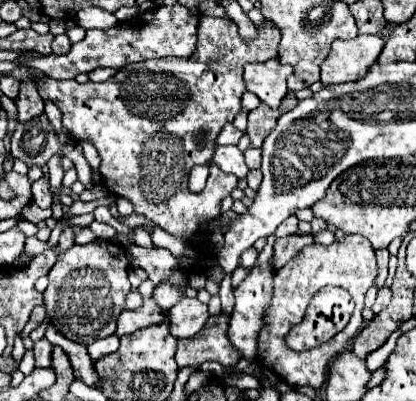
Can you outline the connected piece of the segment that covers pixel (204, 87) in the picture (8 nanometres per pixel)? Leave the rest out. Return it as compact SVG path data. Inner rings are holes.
M201 16L197 38L197 50L189 58L161 58L127 64L117 70L111 80L101 84L79 84L77 80L53 78L37 84L39 94L53 100L63 112L63 126L77 138L89 138L97 148L101 156L99 172L103 176L105 188L111 194L127 198L135 206L137 214L149 218L155 226L185 242L197 236L205 236L201 232L203 222L215 220L221 214L221 200L229 196L239 184L239 178L233 178L233 174L225 174L217 166L211 166L205 192L195 194L187 184L189 172L197 164L211 162L219 130L227 122L233 122L233 118L239 114L241 96L247 90L243 80L243 66L249 62L265 62L275 58L281 34L273 22L267 20L263 28L257 28L257 40L247 44L239 38L235 22Z

